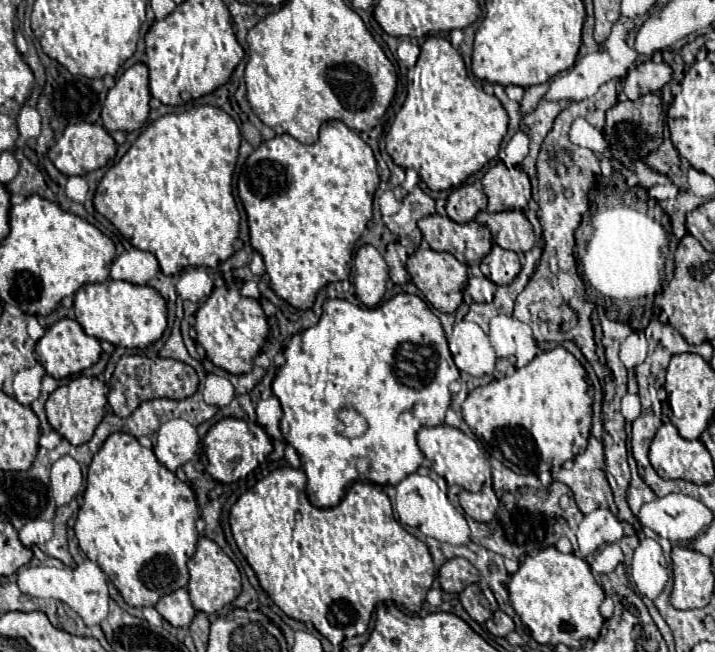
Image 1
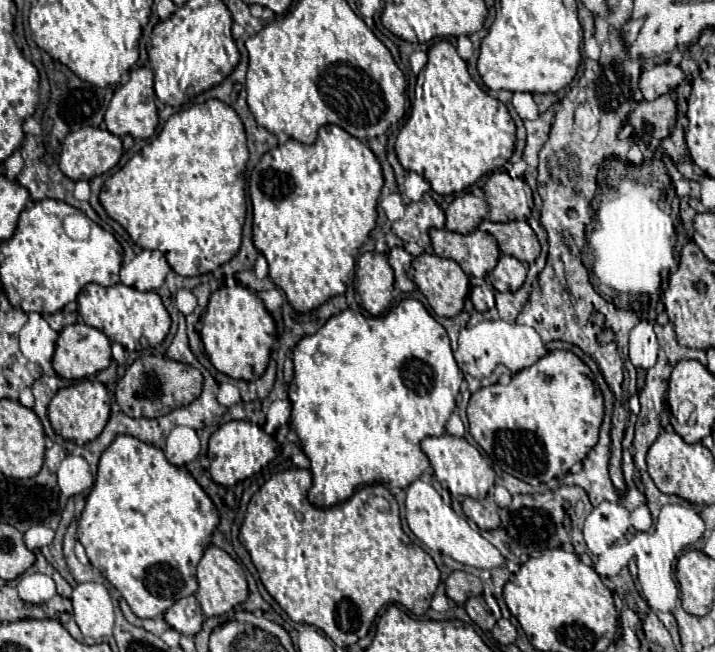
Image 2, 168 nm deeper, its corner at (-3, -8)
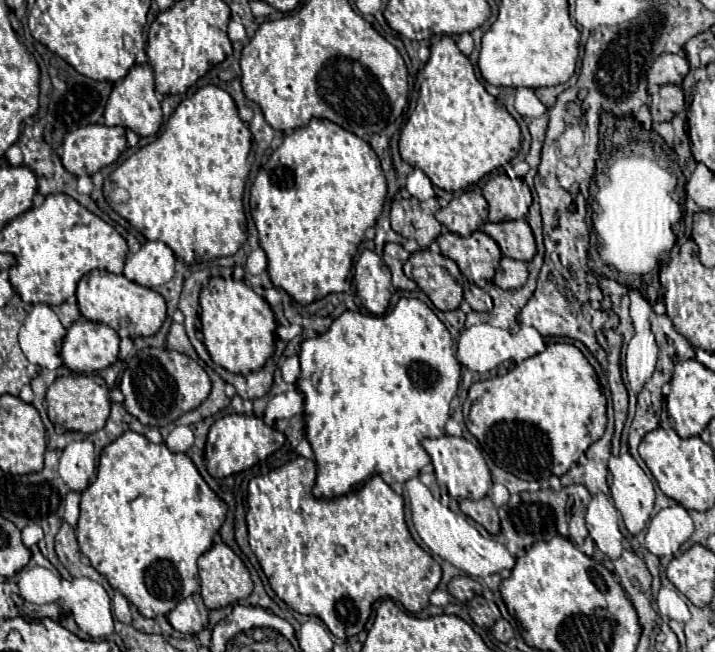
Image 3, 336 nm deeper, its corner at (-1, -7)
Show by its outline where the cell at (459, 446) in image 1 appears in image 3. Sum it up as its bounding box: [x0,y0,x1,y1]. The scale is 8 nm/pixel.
[422,435,492,501]

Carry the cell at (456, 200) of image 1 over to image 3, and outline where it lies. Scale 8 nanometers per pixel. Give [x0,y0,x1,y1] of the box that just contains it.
[436,191,488,237]

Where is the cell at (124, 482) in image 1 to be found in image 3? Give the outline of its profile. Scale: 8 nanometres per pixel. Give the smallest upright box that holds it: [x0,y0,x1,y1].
[76,431,226,617]

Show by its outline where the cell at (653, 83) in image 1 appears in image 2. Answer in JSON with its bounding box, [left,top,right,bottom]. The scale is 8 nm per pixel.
[640,64,684,100]

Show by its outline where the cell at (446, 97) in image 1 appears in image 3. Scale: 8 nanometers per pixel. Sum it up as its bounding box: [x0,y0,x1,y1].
[400,37,520,193]

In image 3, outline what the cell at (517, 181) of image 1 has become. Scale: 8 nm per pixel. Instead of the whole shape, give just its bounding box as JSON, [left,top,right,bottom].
[482,173,532,223]

